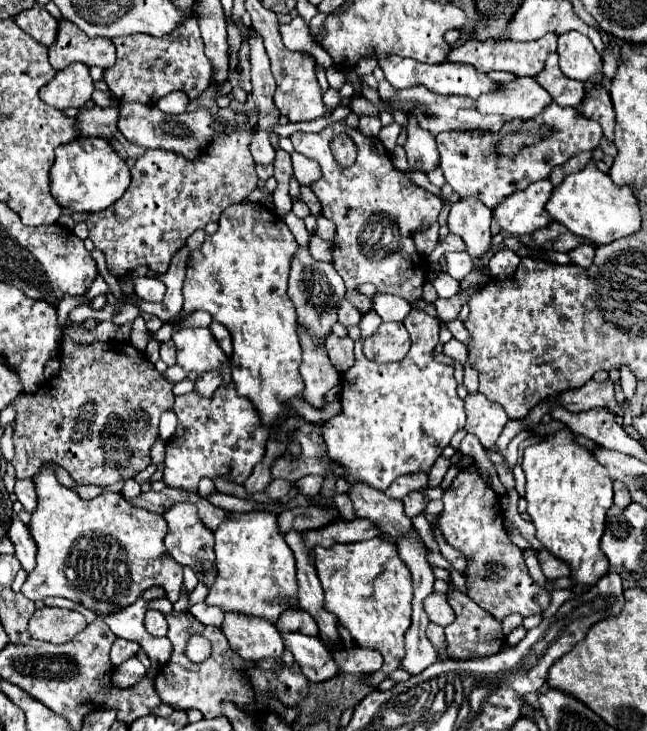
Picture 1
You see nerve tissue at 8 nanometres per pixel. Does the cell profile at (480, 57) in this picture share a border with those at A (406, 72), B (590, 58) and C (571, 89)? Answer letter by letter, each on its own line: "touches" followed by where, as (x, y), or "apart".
A: touches (467, 64)
B: touches (556, 43)
C: touches (544, 62)

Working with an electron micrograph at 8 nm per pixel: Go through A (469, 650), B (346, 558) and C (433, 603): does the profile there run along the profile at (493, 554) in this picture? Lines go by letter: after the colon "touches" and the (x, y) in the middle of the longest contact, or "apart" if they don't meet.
A: touches (482, 608)
B: apart
C: apart

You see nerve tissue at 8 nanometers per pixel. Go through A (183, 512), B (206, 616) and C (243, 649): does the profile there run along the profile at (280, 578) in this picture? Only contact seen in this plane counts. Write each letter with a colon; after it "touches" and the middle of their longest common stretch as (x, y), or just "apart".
A: touches (215, 557)
B: touches (214, 605)
C: touches (251, 615)

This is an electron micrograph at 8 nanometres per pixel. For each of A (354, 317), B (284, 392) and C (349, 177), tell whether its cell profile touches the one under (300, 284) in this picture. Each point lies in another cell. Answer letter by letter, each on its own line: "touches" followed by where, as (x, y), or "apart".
A: touches (336, 308)
B: touches (287, 287)
C: touches (341, 277)

